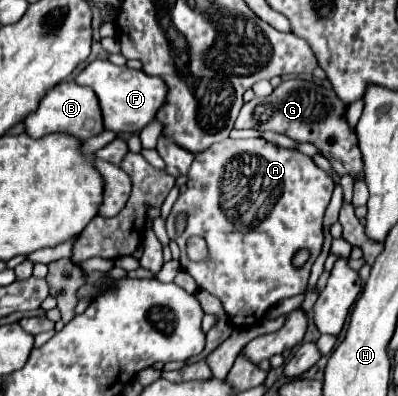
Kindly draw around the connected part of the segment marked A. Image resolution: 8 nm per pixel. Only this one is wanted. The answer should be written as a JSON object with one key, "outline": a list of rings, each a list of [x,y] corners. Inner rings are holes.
{"outline":[[[225,139],[195,155],[187,173],[187,189],[179,195],[167,219],[167,233],[181,249],[181,267],[193,275],[199,289],[209,291],[223,303],[233,325],[251,327],[257,325],[265,317],[265,311],[275,303],[305,291],[311,265],[323,247],[323,215],[331,201],[331,193],[333,179],[319,169],[311,157],[299,151],[281,149],[265,139]],[[179,215],[187,217],[183,233],[177,233],[175,227]],[[193,235],[207,241],[207,261],[195,263],[187,257],[185,243]],[[301,249],[309,251],[309,259],[303,267],[295,267],[293,257]]]}

